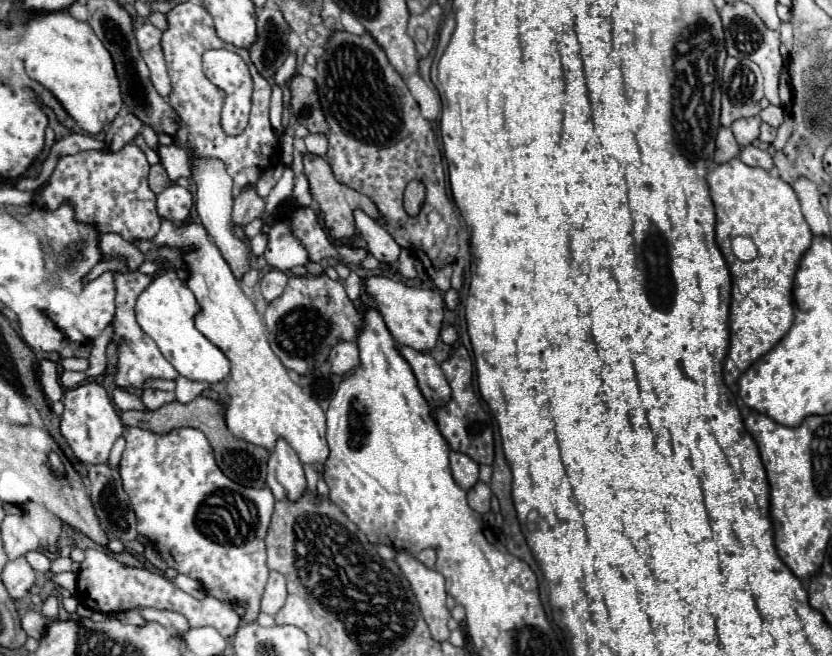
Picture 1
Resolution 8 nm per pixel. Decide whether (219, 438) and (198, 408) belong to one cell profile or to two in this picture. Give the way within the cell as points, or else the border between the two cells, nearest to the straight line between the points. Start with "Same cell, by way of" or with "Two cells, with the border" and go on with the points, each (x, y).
Same cell, by way of (212, 422)

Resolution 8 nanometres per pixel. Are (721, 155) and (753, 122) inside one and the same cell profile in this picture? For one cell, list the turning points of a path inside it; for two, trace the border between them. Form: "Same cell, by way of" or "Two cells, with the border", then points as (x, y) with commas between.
Two cells, with the border (730, 128), (733, 132), (733, 135), (735, 136), (735, 139), (737, 140), (737, 143), (740, 145), (740, 148)

